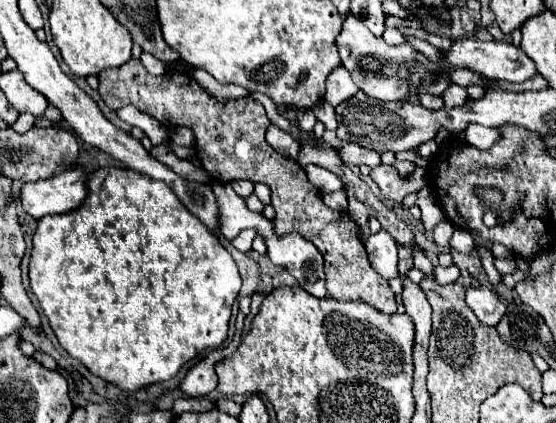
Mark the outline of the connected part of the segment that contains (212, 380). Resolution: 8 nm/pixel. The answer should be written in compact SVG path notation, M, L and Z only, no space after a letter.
M242 312L238 313L236 319L236 331L230 344L223 349L215 349L211 351L207 357L203 357L195 367L189 369L189 373L185 375L181 389L191 395L191 397L201 397L211 393L217 387L217 375L215 375L215 363L221 361L225 355L231 355L236 351L241 343L242 329L244 325L244 315Z

